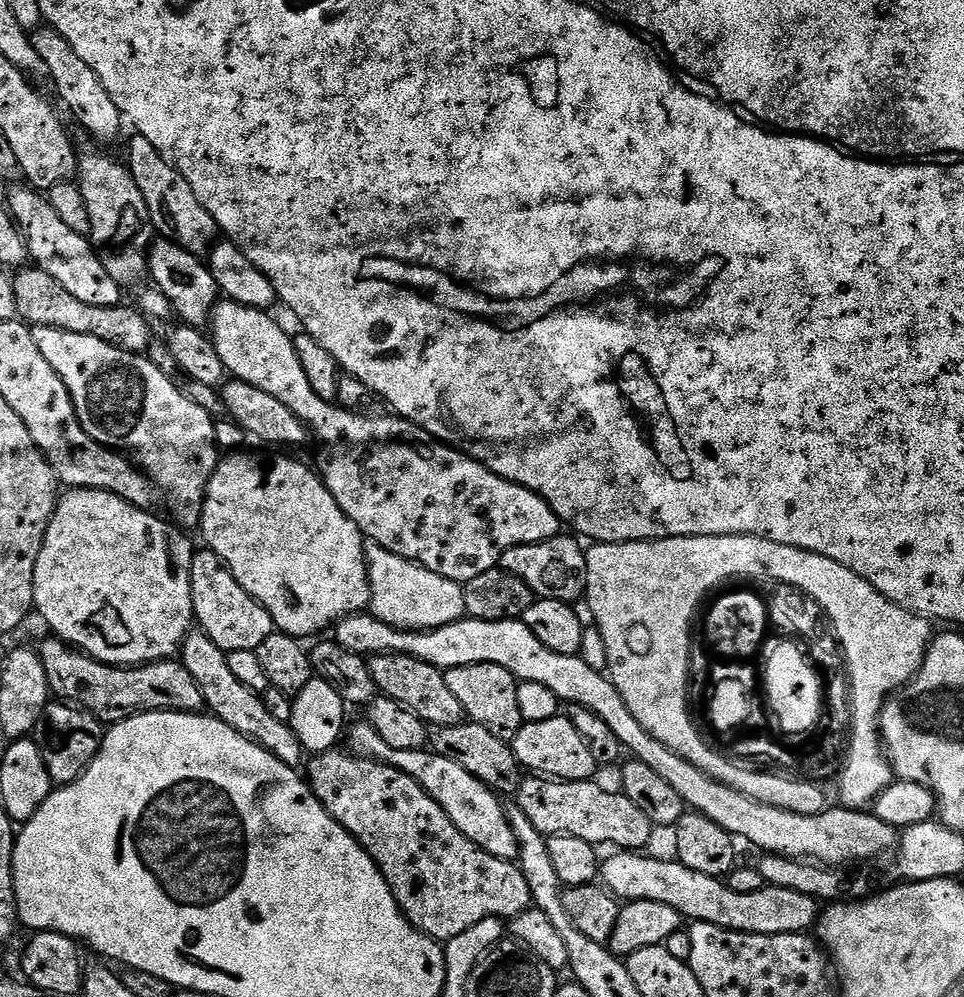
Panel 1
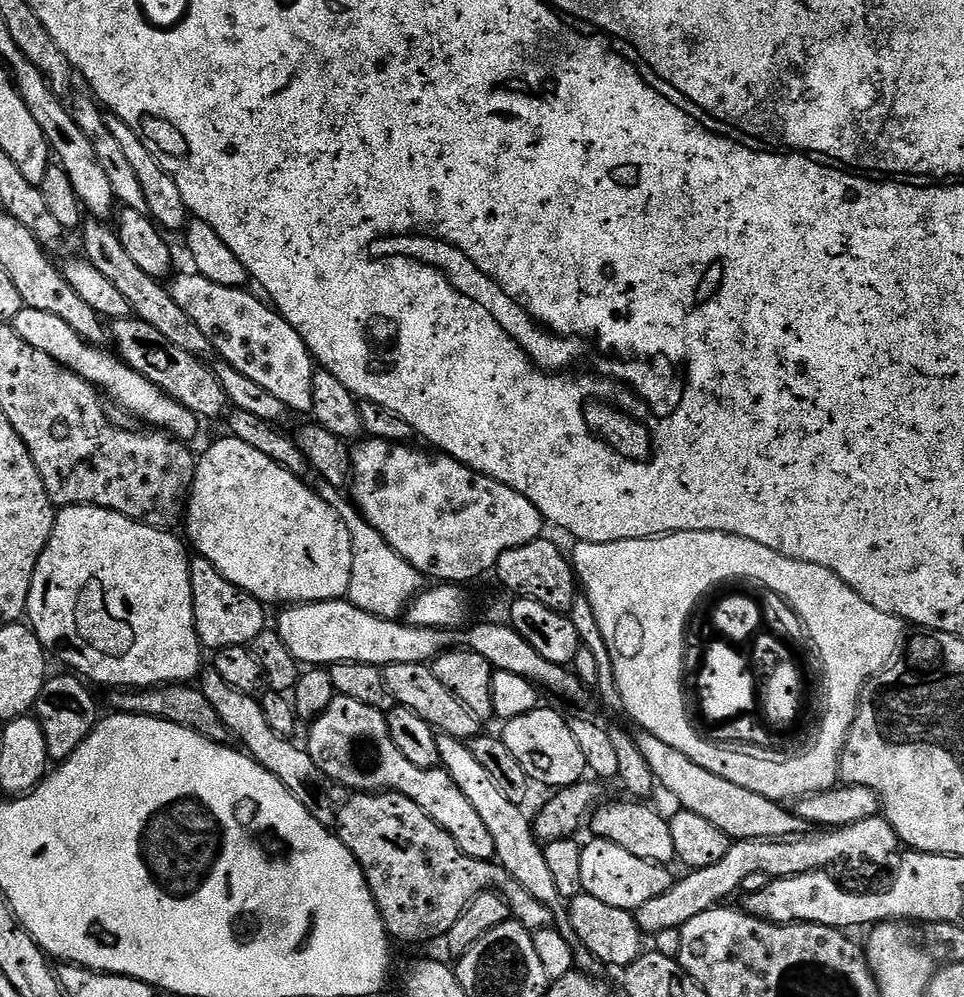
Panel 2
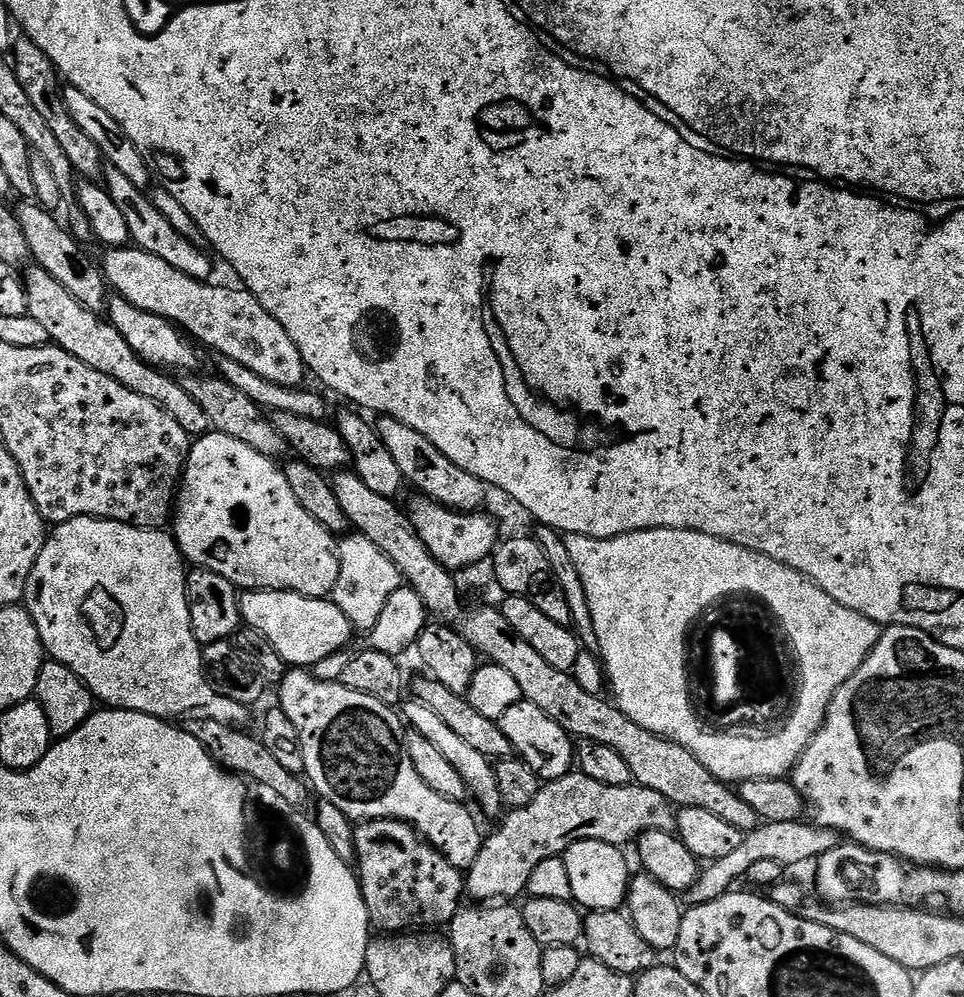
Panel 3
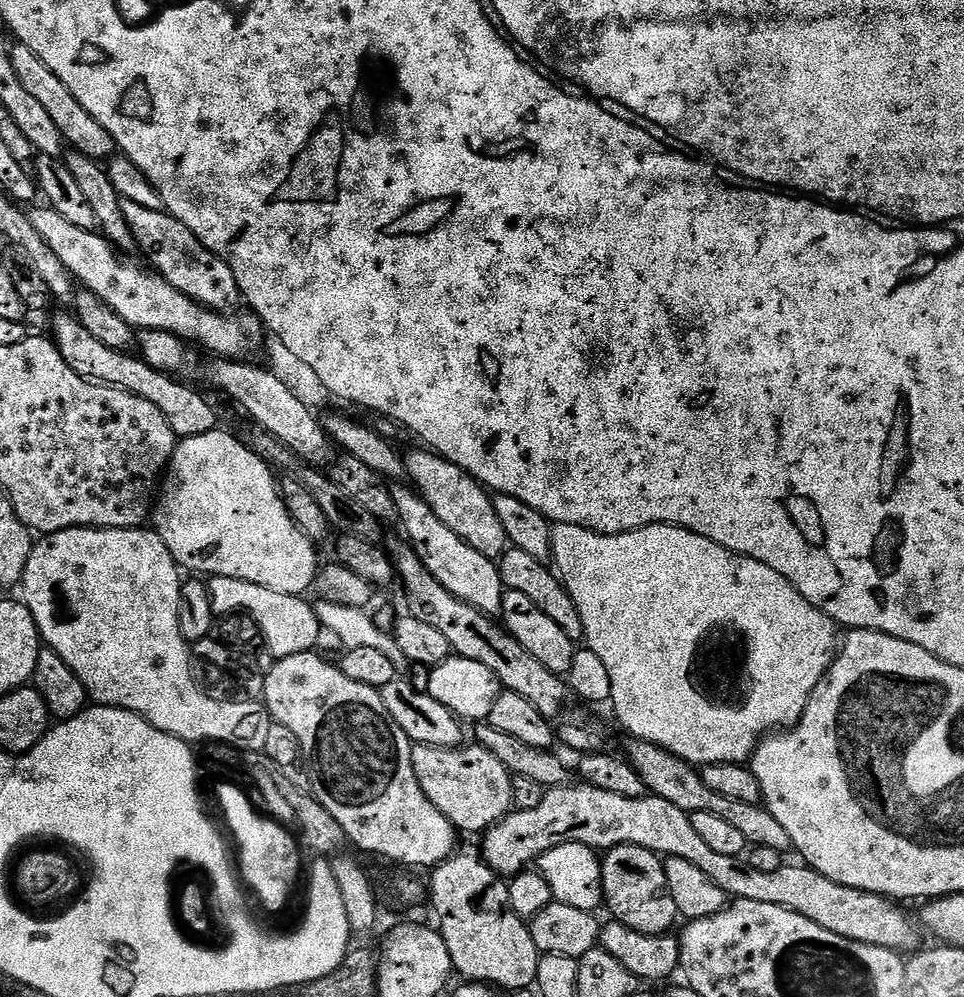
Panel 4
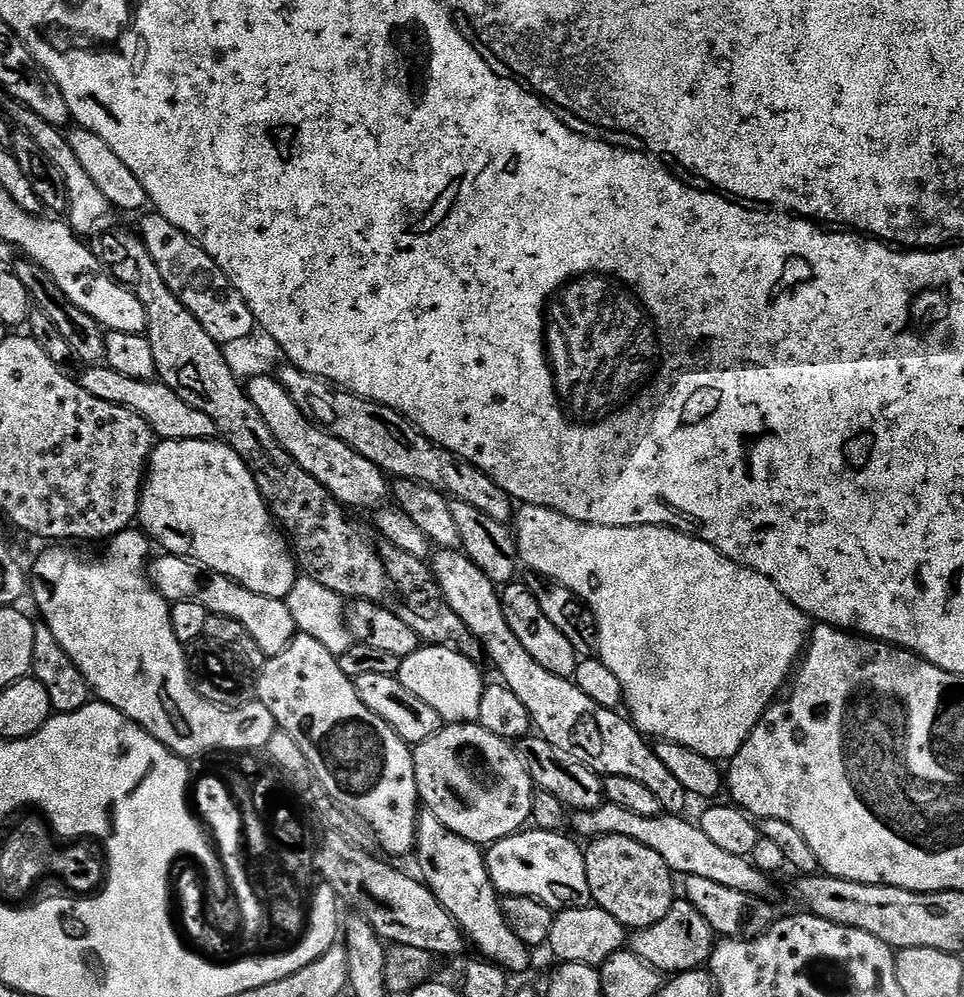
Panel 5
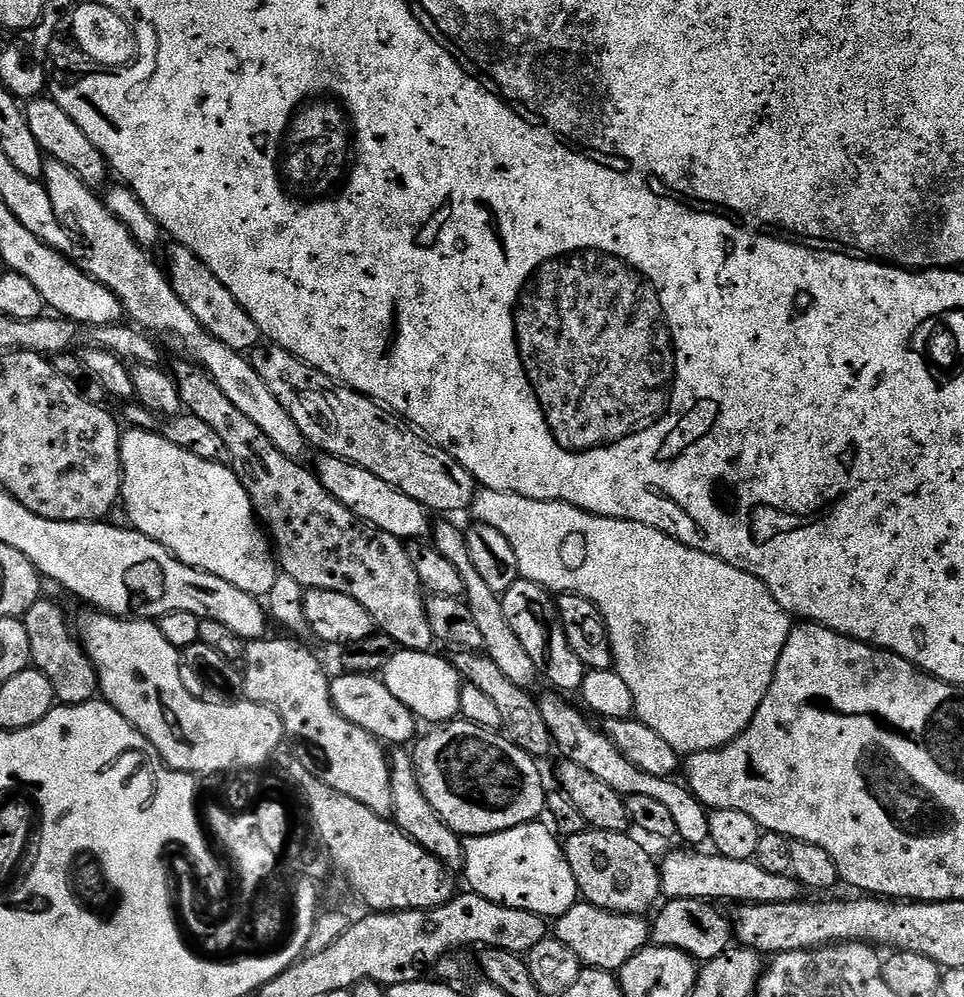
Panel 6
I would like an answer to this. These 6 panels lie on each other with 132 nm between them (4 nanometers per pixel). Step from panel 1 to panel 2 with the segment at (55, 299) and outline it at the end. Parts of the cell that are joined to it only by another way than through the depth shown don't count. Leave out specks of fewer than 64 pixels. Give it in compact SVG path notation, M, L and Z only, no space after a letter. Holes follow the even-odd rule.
M127 316L121 320L111 321L110 340L116 343L115 355L142 378L154 382L154 386L162 389L166 395L173 396L186 410L193 412L201 421L216 420L229 411L230 405L226 398L226 390L222 390L222 382L216 377L215 371L208 368L203 359L186 354L179 346L173 346L163 334L158 334L154 326Z

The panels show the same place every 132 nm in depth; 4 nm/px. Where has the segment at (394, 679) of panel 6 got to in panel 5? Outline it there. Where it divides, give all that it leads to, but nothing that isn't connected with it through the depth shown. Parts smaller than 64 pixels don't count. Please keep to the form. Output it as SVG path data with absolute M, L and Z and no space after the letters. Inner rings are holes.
M421 646L414 654L401 659L398 679L406 690L410 690L410 694L434 706L441 721L471 724L478 721L478 709L486 687L486 679L476 663L473 657L464 655L463 651L452 646Z

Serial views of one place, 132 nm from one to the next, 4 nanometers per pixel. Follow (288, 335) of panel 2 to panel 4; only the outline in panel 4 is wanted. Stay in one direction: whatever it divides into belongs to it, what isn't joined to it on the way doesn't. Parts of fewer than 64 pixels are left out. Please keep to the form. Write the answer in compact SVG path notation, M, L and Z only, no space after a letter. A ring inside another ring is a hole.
M41 206L31 209L30 215L34 230L38 230L46 246L50 246L54 254L58 254L62 266L66 266L73 281L80 283L81 280L84 283L81 285L87 291L102 298L102 302L106 302L106 306L110 306L110 310L114 310L114 314L118 314L118 318L126 321L132 329L149 328L172 332L181 340L199 346L205 353L213 352L213 357L230 360L247 361L251 357L248 355L255 348L263 346L266 329L254 314L236 316L240 314L223 314L204 308L167 284L163 276L151 271L143 272L132 264L123 264L120 261L123 259L103 236L95 231L87 232L78 226L70 226L70 222L66 222L66 218L62 218L62 214L58 214L53 208Z

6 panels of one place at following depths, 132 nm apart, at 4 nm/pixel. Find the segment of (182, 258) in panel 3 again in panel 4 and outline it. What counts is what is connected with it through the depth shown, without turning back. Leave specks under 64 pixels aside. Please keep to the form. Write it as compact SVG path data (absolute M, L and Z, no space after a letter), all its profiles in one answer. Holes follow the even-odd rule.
M122 200L122 214L126 214L126 222L134 234L137 249L148 255L149 262L153 264L151 267L163 276L167 284L212 312L228 314L239 309L236 307L241 307L242 297L234 278L234 270L230 270L225 260L202 246L202 242L198 242L198 238L190 230L186 230L182 222L164 212L146 210L146 206L138 206L138 202L129 200Z

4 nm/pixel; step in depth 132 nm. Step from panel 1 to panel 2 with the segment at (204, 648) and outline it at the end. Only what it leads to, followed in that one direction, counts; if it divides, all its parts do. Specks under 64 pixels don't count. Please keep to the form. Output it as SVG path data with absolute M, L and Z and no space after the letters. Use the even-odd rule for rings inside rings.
M215 670L201 671L198 677L198 687L202 694L206 694L206 702L214 706L218 718L222 718L229 733L241 740L239 743L243 751L263 768L270 770L270 774L274 774L274 778L278 778L278 782L282 782L282 786L286 786L286 790L294 794L294 798L302 802L306 810L310 810L312 817L318 818L319 824L335 825L337 805L335 803L332 805L332 800L328 797L329 785L325 777L321 776L314 758L310 758L307 747L300 745L299 748L295 744L295 739L276 734L273 727L267 724L263 703L255 696L247 696L234 690L234 686L230 686L223 680L222 674L218 674Z

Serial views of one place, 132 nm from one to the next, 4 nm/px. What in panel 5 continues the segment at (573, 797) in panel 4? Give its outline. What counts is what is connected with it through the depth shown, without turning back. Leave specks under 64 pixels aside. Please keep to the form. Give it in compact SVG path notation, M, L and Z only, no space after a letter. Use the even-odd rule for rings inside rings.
M607 802L592 812L576 812L571 817L570 828L577 837L595 838L608 835L622 835L623 838L634 839L642 846L648 846L666 862L673 873L681 877L697 876L710 882L718 882L718 886L730 886L730 890L742 890L742 894L767 897L772 884L769 873L760 872L753 866L747 856L735 856L721 848L702 834L699 823L683 820L680 814L661 814L659 816L643 816L630 814L630 810L622 810L622 806L614 806Z

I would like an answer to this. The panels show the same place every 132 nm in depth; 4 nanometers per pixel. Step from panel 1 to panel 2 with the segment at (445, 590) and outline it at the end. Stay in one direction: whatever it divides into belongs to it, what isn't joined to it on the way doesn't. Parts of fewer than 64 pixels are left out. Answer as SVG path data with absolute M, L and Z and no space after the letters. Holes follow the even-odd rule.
M347 499L335 501L334 507L337 514L344 518L346 530L350 530L350 542L354 550L354 566L350 570L350 586L347 599L354 606L374 614L378 618L387 620L400 620L405 615L406 609L425 587L425 577L420 575L402 554L395 552L360 515L355 503Z

